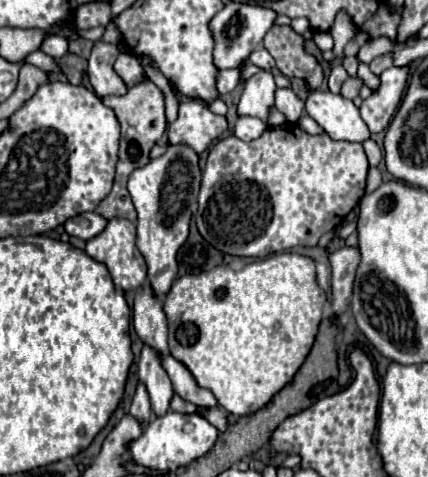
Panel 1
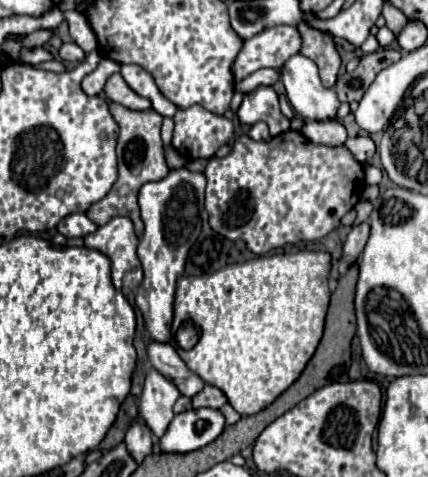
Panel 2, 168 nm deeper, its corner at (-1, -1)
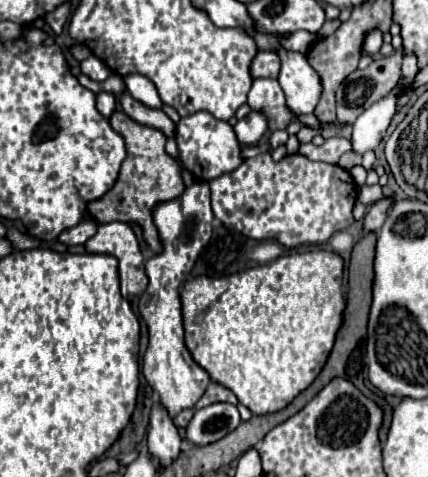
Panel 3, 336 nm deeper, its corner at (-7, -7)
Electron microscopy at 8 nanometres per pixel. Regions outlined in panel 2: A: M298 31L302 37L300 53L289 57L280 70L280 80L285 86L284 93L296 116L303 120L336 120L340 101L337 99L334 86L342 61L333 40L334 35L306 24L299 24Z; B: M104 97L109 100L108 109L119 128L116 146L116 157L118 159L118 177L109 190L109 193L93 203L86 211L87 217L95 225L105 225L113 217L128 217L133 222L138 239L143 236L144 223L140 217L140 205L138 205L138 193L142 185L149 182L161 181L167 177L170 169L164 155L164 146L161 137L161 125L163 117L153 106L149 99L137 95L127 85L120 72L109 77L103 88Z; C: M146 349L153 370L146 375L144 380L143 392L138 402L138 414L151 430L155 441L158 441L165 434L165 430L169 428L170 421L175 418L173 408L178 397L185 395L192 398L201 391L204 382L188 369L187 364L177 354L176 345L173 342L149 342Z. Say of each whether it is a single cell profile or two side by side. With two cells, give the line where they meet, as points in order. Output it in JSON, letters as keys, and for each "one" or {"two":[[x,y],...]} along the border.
{"A":{"two":[[299,53],[308,57],[316,65],[322,83],[326,87],[333,88]]},"B":{"two":[[109,102],[118,102],[131,109],[152,110]]},"C":{"two":[[153,369],[158,370],[181,394]]}}

